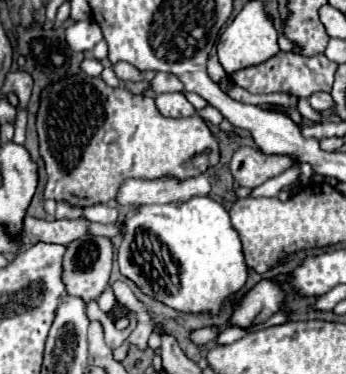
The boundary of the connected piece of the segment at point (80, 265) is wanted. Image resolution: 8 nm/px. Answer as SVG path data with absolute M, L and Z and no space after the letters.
M89 234L85 240L73 240L67 246L67 252L63 258L63 280L65 280L67 292L73 296L81 296L85 302L89 302L91 298L97 298L101 290L109 284L111 266L113 266L113 244L109 238Z

